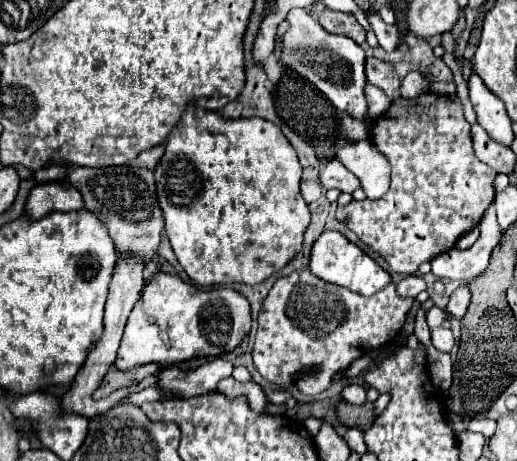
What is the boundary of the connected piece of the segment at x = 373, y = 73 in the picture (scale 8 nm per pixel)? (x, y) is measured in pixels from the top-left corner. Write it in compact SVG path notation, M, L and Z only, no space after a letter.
M375 56L367 58L365 60L365 76L367 76L369 84L379 86L391 100L395 100L401 96L400 80L389 62L379 60Z

